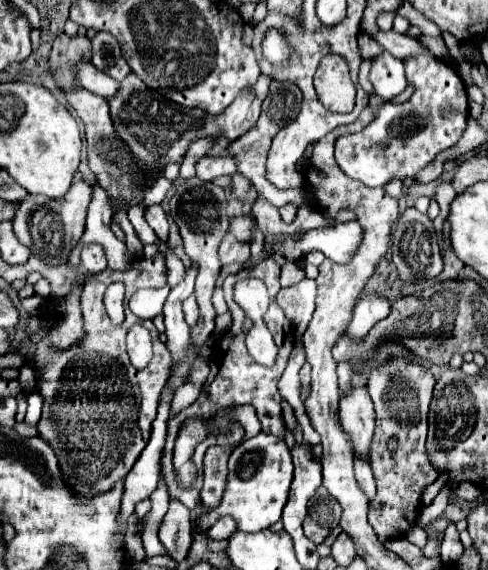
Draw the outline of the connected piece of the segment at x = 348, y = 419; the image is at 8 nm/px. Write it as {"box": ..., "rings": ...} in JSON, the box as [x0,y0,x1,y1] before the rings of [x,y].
{"box":[339,389,375,463],"rings":[[[351,389],[341,397],[339,423],[351,439],[353,455],[369,463],[369,447],[375,431],[375,411],[367,389]]]}

